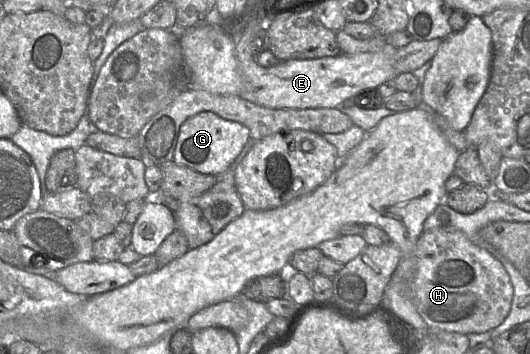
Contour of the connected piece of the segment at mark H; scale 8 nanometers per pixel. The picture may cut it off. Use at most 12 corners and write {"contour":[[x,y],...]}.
{"contour":[[452,227],[415,247],[413,303],[430,331],[498,327],[514,295]]}

